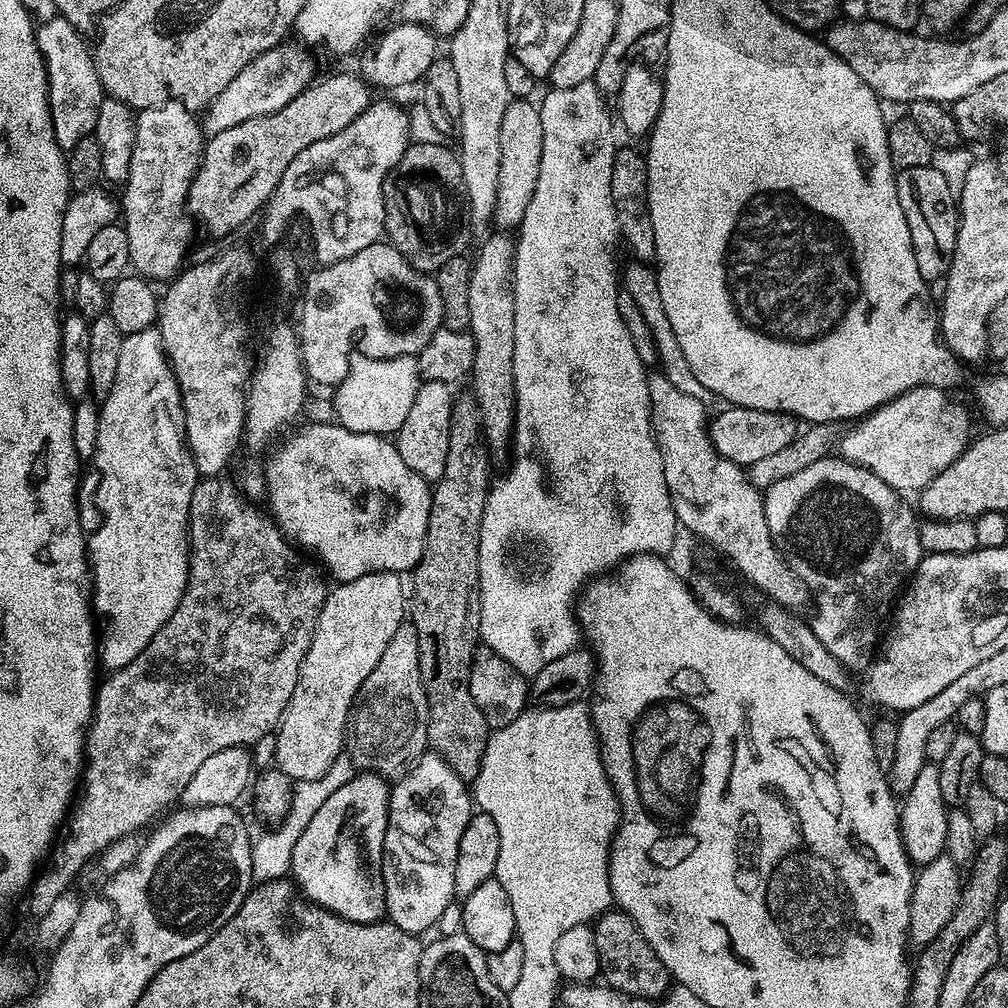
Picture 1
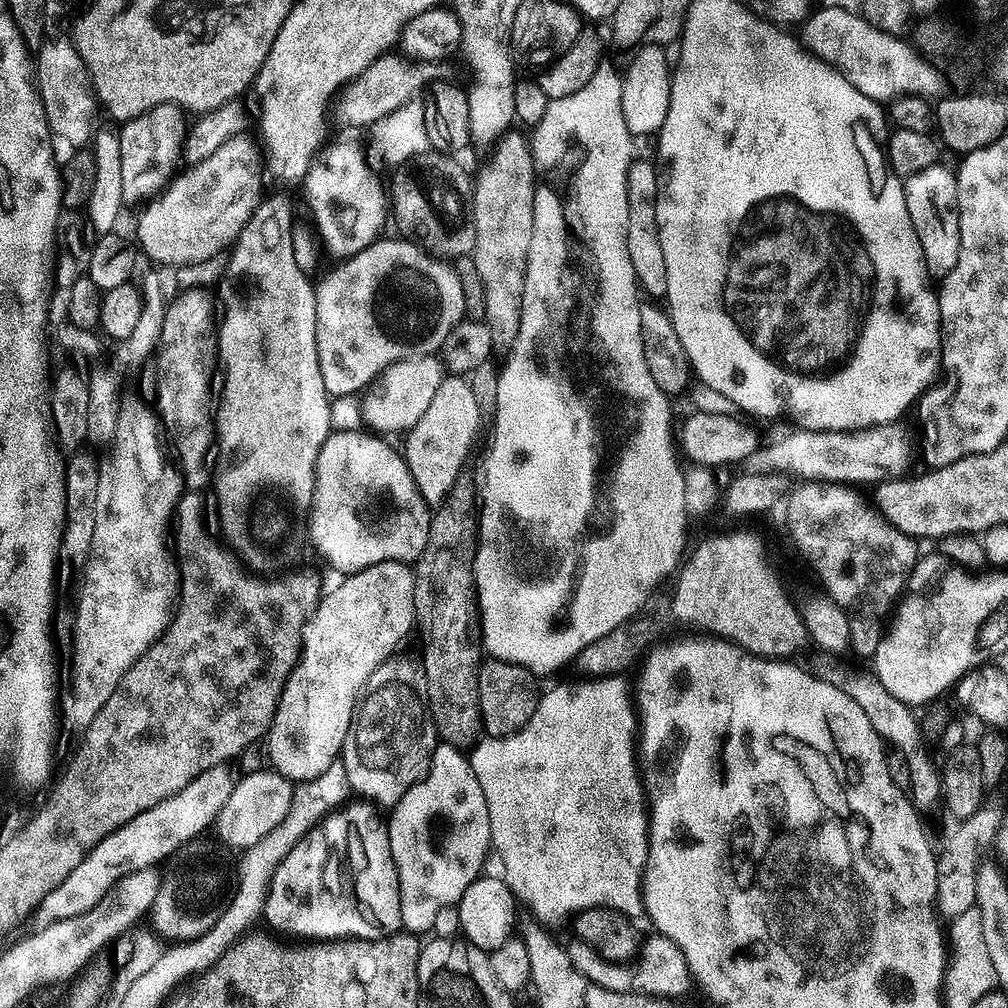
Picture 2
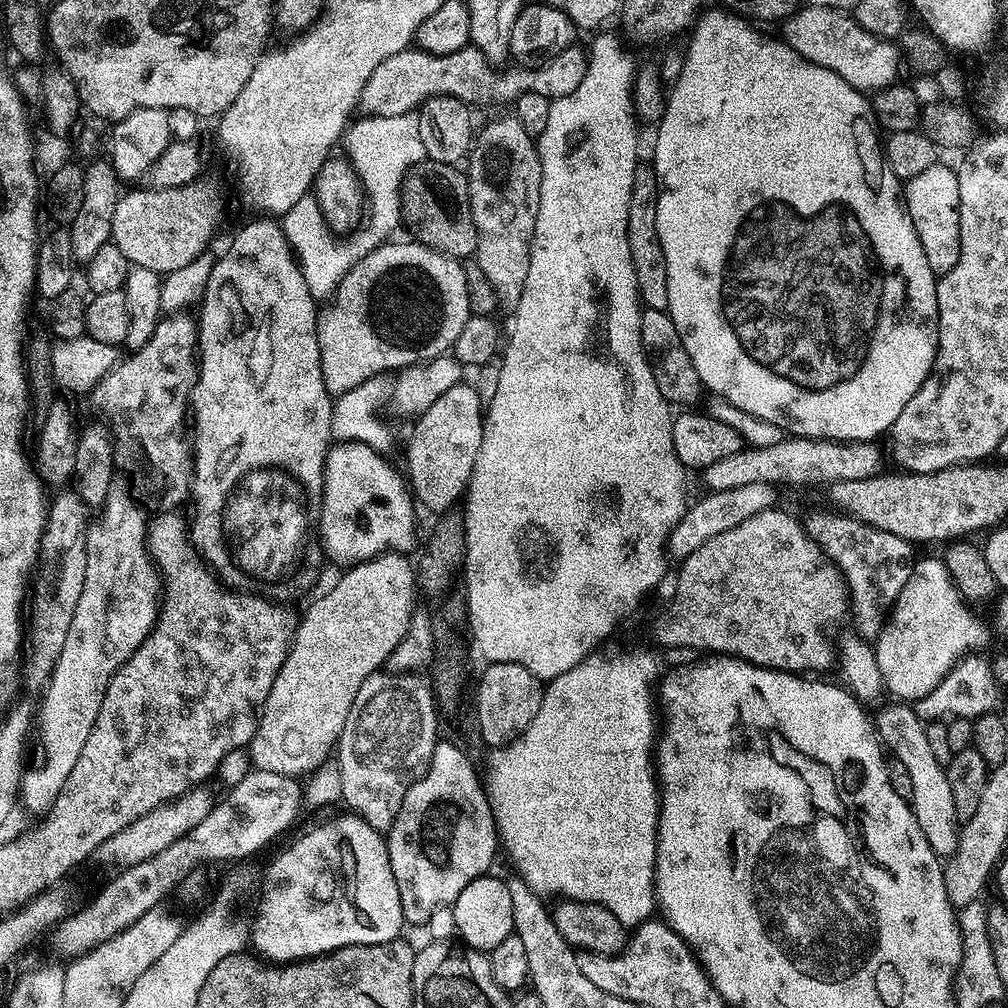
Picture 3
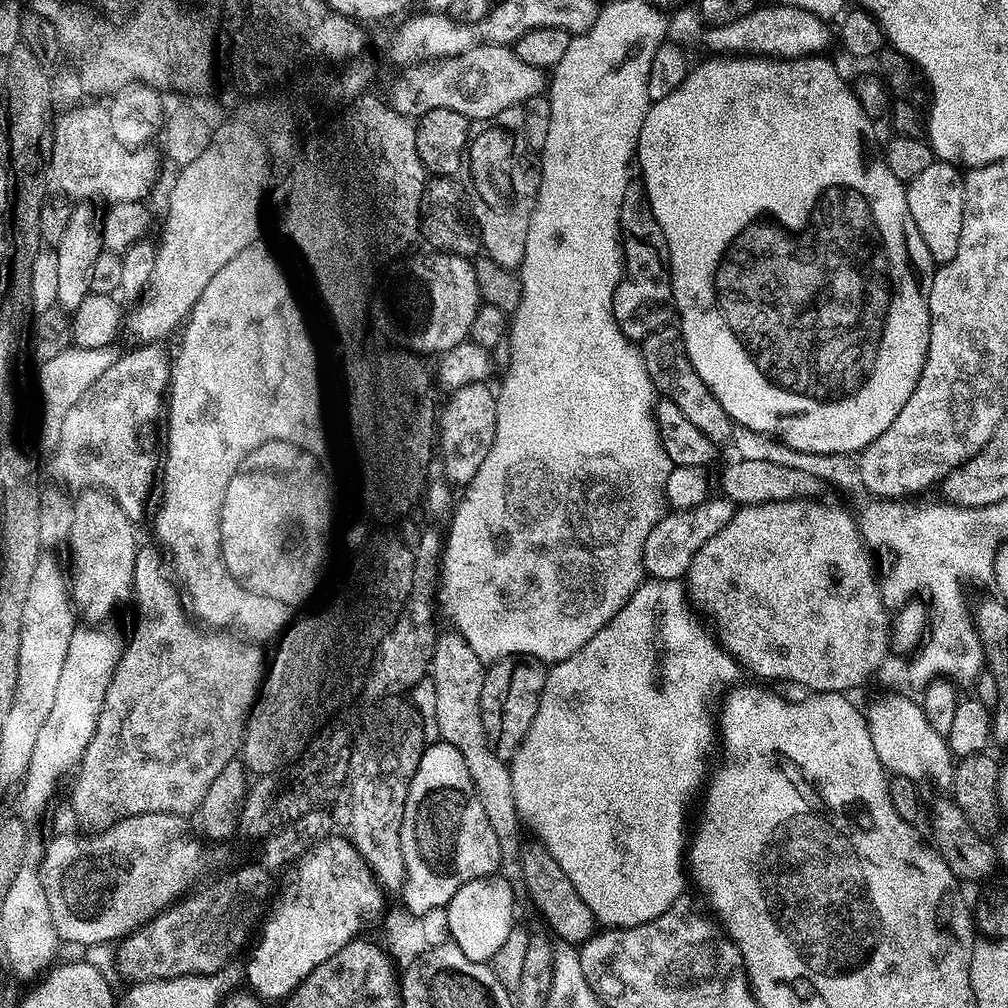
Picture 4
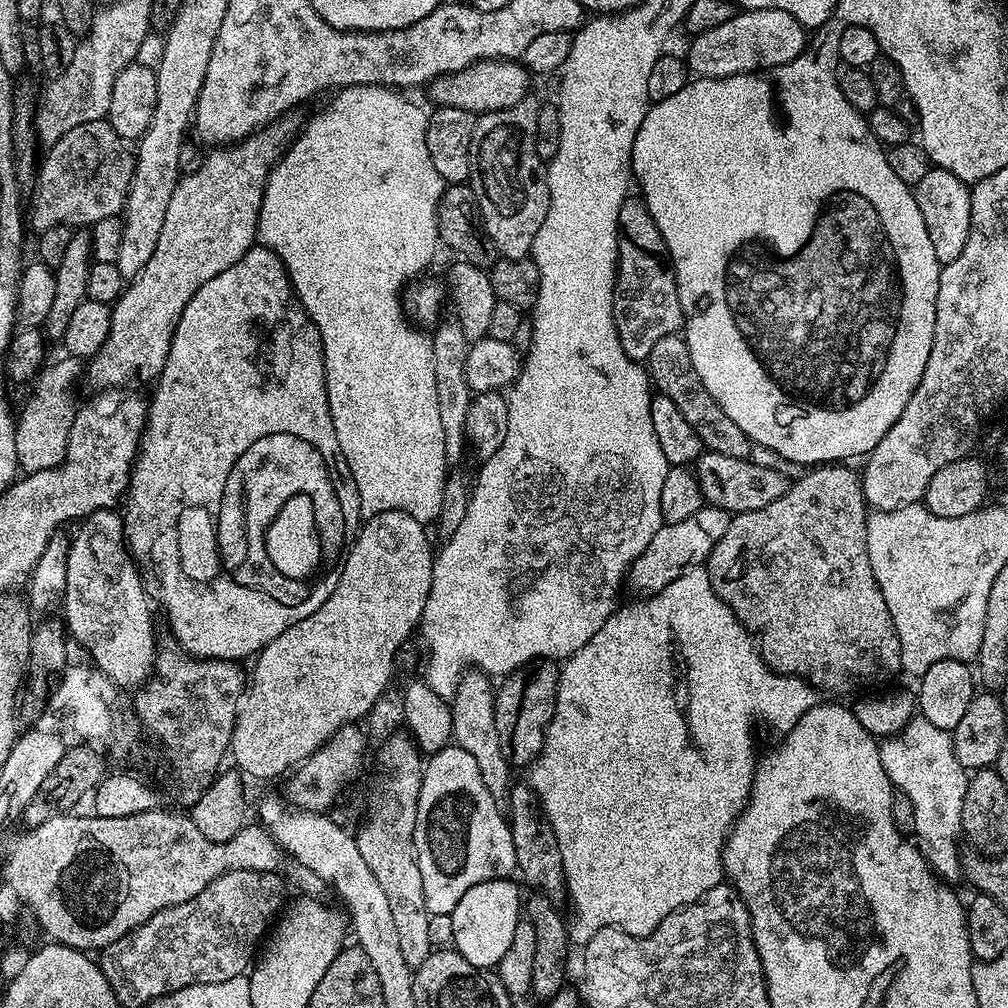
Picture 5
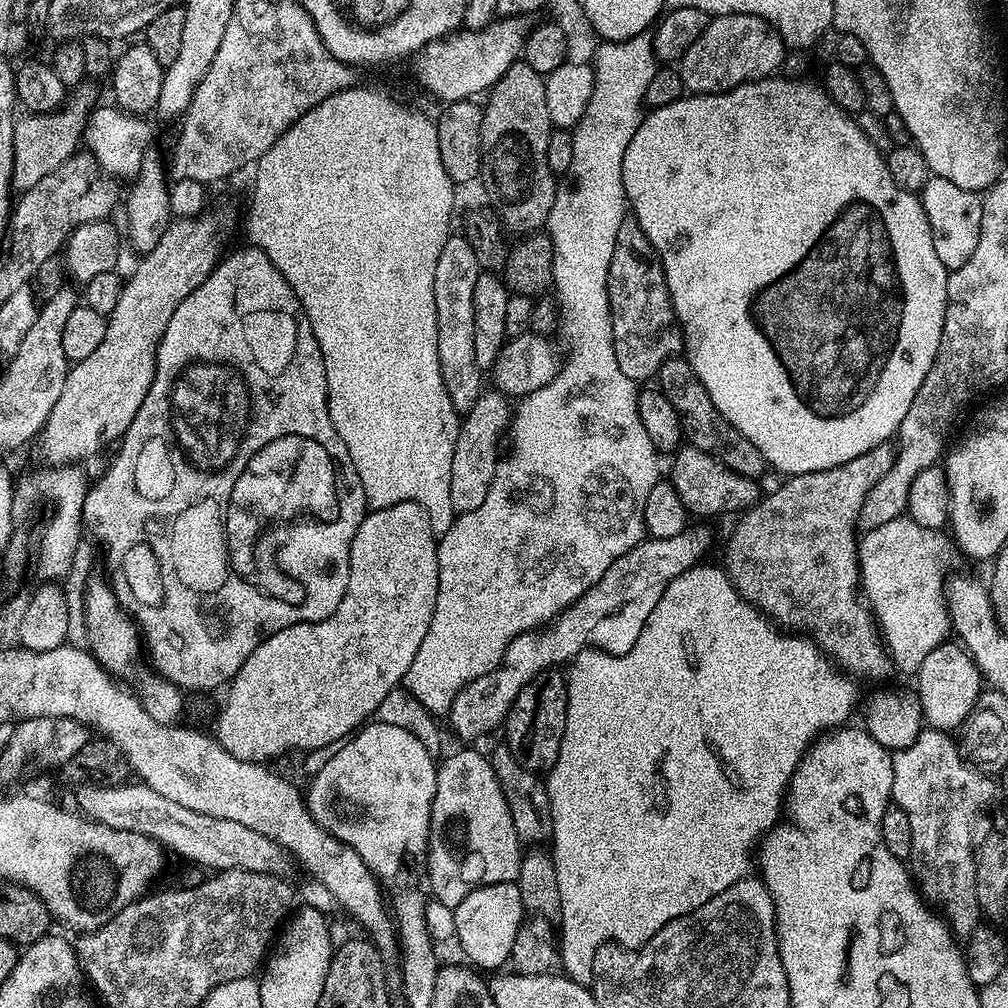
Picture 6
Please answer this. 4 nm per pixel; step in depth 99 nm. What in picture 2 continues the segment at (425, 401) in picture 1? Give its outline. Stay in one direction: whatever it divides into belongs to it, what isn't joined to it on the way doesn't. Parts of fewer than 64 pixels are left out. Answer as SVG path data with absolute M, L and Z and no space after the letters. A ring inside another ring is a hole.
M445 375L430 406L426 406L426 411L422 413L422 418L418 418L416 425L408 429L403 437L403 440L405 439L404 448L402 447L404 461L414 478L414 486L418 486L422 498L428 505L441 504L446 498L446 494L452 489L457 477L462 474L465 469L463 468L464 462L468 458L468 450L476 438L476 430L481 422L480 411L474 403L474 394L470 391L467 379L463 375Z

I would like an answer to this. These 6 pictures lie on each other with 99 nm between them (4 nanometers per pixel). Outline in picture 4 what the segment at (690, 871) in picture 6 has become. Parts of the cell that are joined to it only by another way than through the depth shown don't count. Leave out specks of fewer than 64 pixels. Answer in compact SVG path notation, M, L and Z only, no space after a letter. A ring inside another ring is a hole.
M645 579L638 590L626 602L622 610L600 630L598 634L565 660L548 668L546 686L538 702L538 714L530 722L530 730L518 750L512 755L510 767L514 782L514 802L516 812L520 815L523 827L533 832L535 839L543 844L544 849L556 859L558 866L566 870L570 882L582 894L582 902L590 906L601 925L609 929L633 928L639 924L658 918L672 903L681 899L686 884L686 828L684 832L684 815L688 812L688 803L692 795L705 783L704 759L712 748L714 740L714 716L708 713L707 700L723 684L731 685L738 673L738 665L719 643L700 626L701 621L694 615L686 599L686 588L680 580Z

